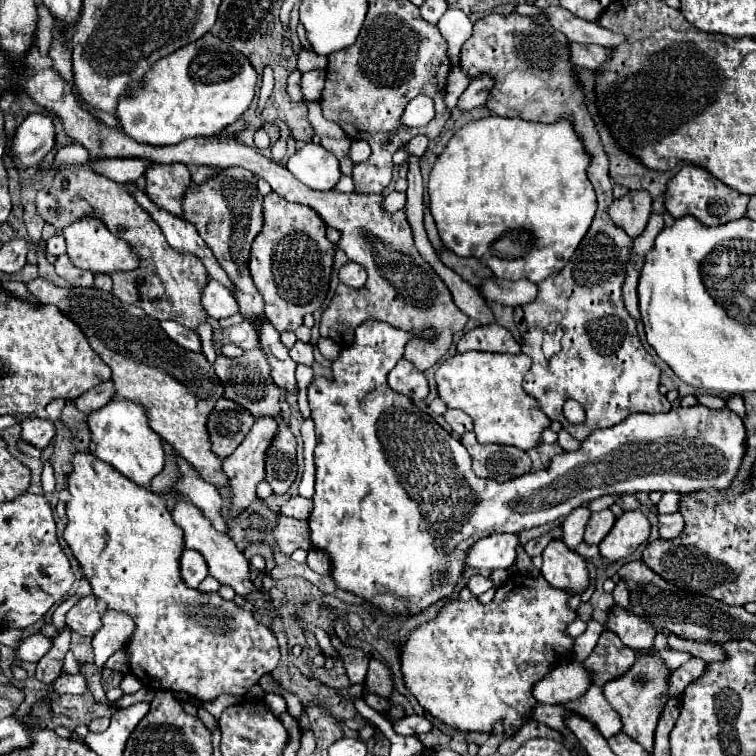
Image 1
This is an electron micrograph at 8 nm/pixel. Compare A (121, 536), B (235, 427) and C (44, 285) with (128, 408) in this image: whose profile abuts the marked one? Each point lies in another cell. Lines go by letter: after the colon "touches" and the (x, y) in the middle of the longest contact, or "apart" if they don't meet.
A: touches (119, 471)
B: apart
C: touches (145, 414)

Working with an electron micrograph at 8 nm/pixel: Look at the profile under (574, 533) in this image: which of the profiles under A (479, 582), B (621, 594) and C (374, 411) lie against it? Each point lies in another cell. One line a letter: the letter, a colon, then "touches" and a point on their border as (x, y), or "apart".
A: apart
B: apart
C: touches (574, 509)

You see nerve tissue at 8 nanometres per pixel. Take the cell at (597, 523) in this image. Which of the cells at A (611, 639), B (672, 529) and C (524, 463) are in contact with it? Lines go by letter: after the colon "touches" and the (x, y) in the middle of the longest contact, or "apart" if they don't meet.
A: apart
B: apart
C: apart

